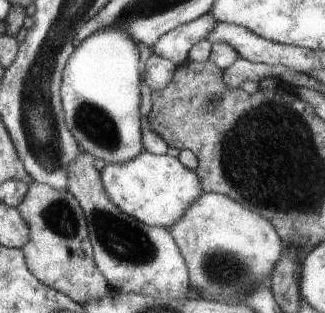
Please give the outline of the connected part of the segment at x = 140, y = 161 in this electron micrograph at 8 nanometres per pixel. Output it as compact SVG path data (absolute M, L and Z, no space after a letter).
M144 151L130 161L106 163L100 175L107 195L120 211L144 224L167 229L182 220L203 193L203 182L196 171L182 165L178 157L167 154Z

